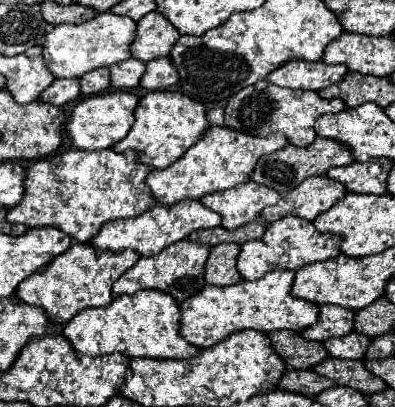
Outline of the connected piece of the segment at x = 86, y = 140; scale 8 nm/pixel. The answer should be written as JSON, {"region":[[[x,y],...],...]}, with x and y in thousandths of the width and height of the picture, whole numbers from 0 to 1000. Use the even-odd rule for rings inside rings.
{"region":[[[271,224],[271,229],[220,238],[205,253],[195,253],[165,302],[165,317],[170,317],[170,332],[185,361],[225,366],[225,371],[286,361],[296,346],[306,346],[327,327],[327,312],[337,307],[337,273],[347,253],[352,253],[352,238],[322,224]]]}

